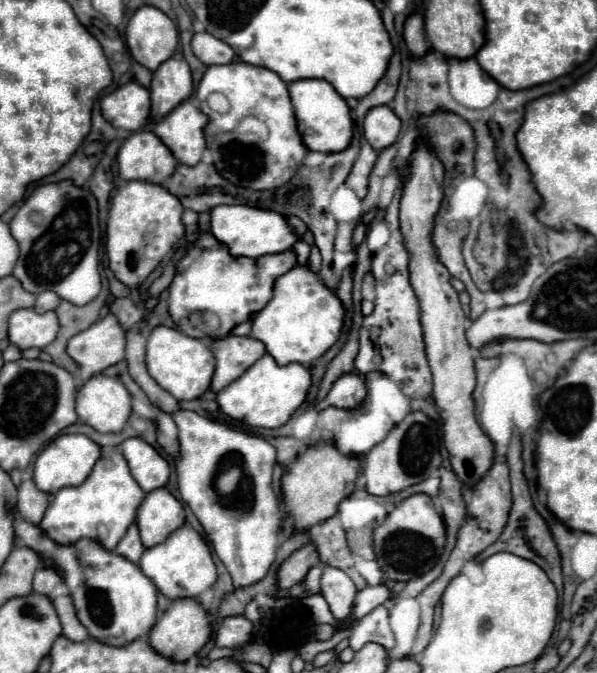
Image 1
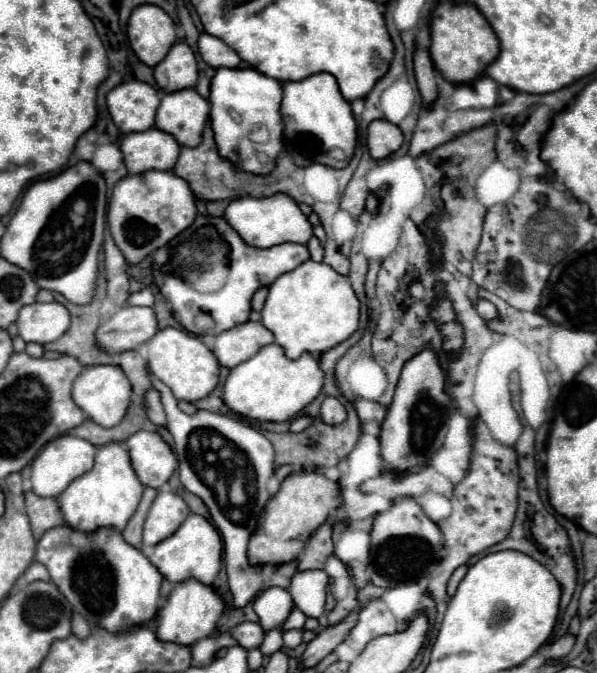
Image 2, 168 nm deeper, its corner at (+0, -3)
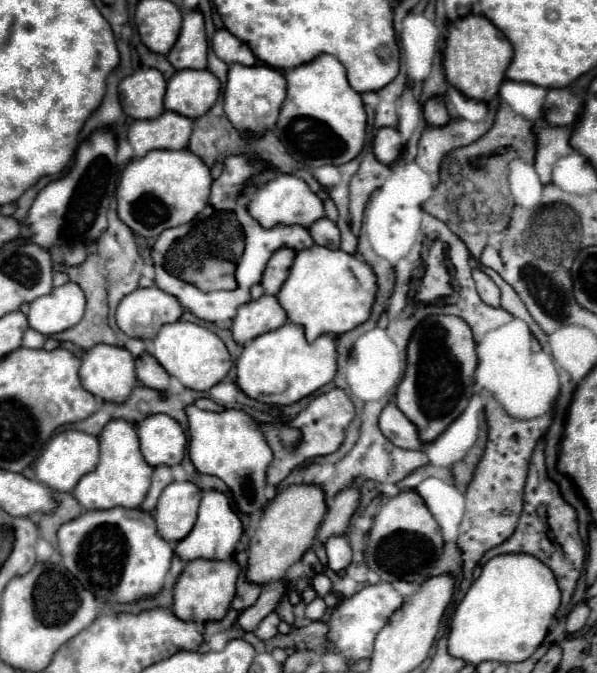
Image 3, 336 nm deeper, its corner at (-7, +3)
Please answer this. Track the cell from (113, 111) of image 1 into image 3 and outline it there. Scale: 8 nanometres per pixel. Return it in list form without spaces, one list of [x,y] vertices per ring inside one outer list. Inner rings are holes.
[[[139,69],[119,83],[123,111],[133,119],[157,119],[163,113],[165,79],[157,69]]]

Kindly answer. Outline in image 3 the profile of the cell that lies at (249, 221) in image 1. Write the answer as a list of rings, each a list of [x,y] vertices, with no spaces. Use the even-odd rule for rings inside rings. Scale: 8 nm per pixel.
[[[279,175],[273,181],[265,183],[261,189],[257,189],[257,193],[249,199],[247,211],[253,219],[259,221],[261,227],[277,227],[279,223],[283,225],[301,225],[301,227],[309,227],[311,223],[319,221],[321,217],[325,217],[323,211],[323,203],[321,199],[309,191],[307,183],[295,175]]]

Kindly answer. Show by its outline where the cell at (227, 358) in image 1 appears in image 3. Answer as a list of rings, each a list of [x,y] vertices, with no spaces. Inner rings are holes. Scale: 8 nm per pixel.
[[[263,295],[261,299],[249,301],[239,307],[231,327],[231,335],[237,345],[247,345],[251,339],[267,331],[275,331],[285,323],[287,323],[287,317],[279,301],[275,297]]]

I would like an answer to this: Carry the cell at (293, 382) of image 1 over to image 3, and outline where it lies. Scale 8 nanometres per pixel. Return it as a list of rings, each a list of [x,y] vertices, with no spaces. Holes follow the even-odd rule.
[[[285,323],[245,345],[237,359],[237,387],[255,401],[267,405],[291,405],[327,385],[335,377],[335,371],[337,349],[333,335],[321,335],[313,343],[307,343],[299,325]]]

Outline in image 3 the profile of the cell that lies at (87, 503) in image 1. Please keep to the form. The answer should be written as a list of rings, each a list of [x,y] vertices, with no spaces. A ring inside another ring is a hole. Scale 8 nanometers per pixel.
[[[115,419],[107,423],[107,427],[101,431],[99,443],[101,443],[99,465],[95,467],[95,471],[79,479],[79,483],[73,489],[75,499],[85,509],[113,509],[113,507],[137,509],[149,491],[153,469],[145,463],[139,451],[139,439],[137,439],[135,425],[123,419]]]

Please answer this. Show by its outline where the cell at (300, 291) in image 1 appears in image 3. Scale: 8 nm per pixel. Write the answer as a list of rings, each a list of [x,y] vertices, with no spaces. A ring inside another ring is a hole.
[[[313,245],[311,249],[303,249],[295,255],[289,277],[277,293],[277,299],[287,311],[287,321],[303,327],[307,341],[313,343],[319,335],[337,337],[365,323],[375,301],[375,291],[375,275],[357,255]]]

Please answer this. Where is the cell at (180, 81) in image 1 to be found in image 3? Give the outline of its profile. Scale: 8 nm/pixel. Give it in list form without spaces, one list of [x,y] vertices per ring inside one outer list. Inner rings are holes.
[[[189,11],[183,15],[183,27],[175,47],[167,55],[169,63],[181,69],[207,69],[207,39],[203,15],[199,11]]]

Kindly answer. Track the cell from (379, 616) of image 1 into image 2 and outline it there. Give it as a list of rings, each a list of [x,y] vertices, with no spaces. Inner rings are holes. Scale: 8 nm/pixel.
[[[370,599],[366,605],[360,607],[358,623],[350,629],[344,643],[350,645],[356,653],[362,653],[368,641],[394,631],[396,631],[396,619],[392,611],[386,607],[382,599]]]

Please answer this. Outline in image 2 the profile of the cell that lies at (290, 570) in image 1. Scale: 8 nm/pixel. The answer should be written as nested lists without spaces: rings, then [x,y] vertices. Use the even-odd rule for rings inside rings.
[[[330,517],[324,525],[320,525],[314,535],[308,539],[304,555],[298,563],[300,571],[310,571],[310,569],[322,569],[326,559],[332,555],[334,551],[334,543],[332,543],[332,527],[334,527],[334,517]]]

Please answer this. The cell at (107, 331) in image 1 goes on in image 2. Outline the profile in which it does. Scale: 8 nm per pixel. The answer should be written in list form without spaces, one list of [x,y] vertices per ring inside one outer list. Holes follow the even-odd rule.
[[[120,307],[108,321],[104,321],[96,339],[98,345],[108,353],[120,353],[126,349],[138,349],[158,331],[156,311],[152,307]]]

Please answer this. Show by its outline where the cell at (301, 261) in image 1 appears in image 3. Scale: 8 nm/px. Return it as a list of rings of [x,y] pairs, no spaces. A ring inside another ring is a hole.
[[[327,217],[315,221],[311,227],[309,227],[309,233],[311,237],[315,239],[317,245],[321,247],[327,247],[327,249],[339,249],[339,229],[333,221],[329,221]]]

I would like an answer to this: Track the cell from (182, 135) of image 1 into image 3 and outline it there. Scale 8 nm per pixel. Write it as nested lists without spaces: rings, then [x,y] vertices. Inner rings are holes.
[[[183,69],[177,71],[167,83],[165,109],[185,115],[189,119],[197,119],[213,107],[217,97],[219,81],[211,71]]]

